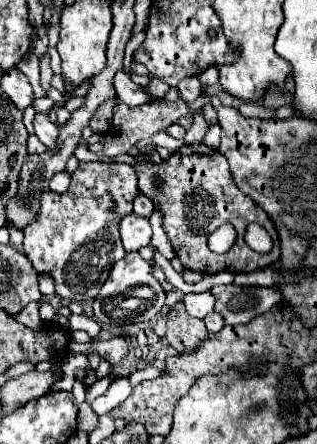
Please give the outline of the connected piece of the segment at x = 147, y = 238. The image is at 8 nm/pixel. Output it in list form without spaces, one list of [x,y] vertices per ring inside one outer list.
[[[127,214],[121,224],[119,224],[119,230],[121,230],[121,242],[123,242],[123,248],[127,252],[135,252],[143,246],[149,246],[151,242],[151,224],[149,220],[137,216],[137,214]]]

